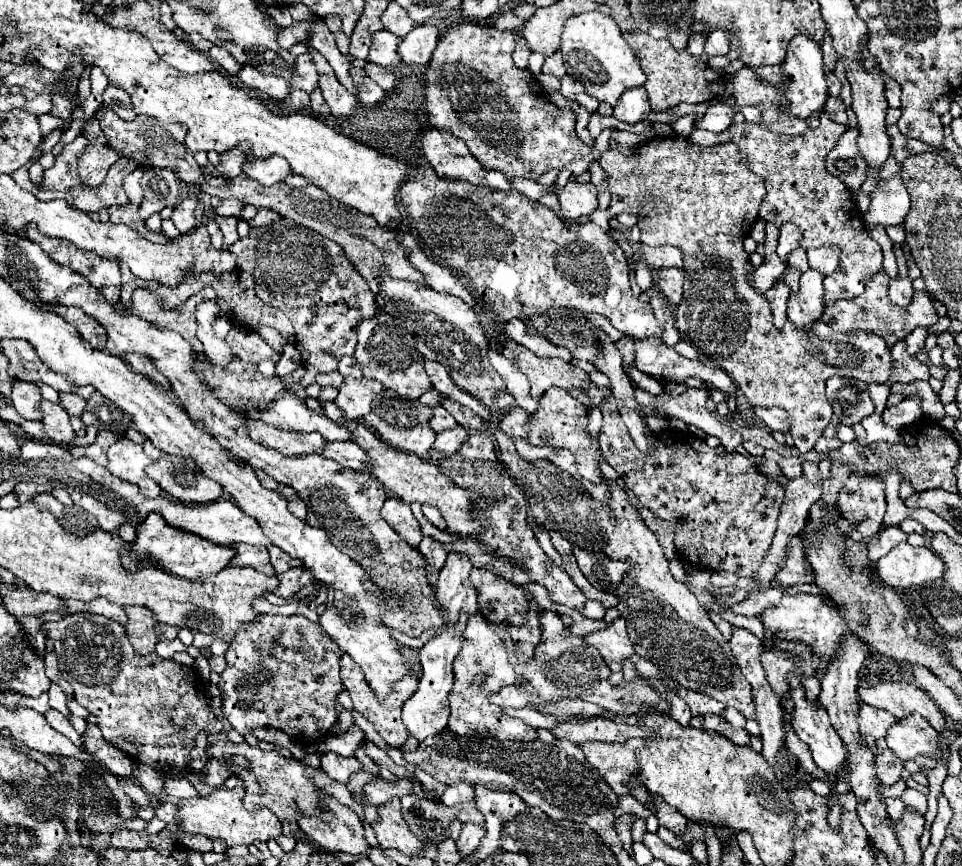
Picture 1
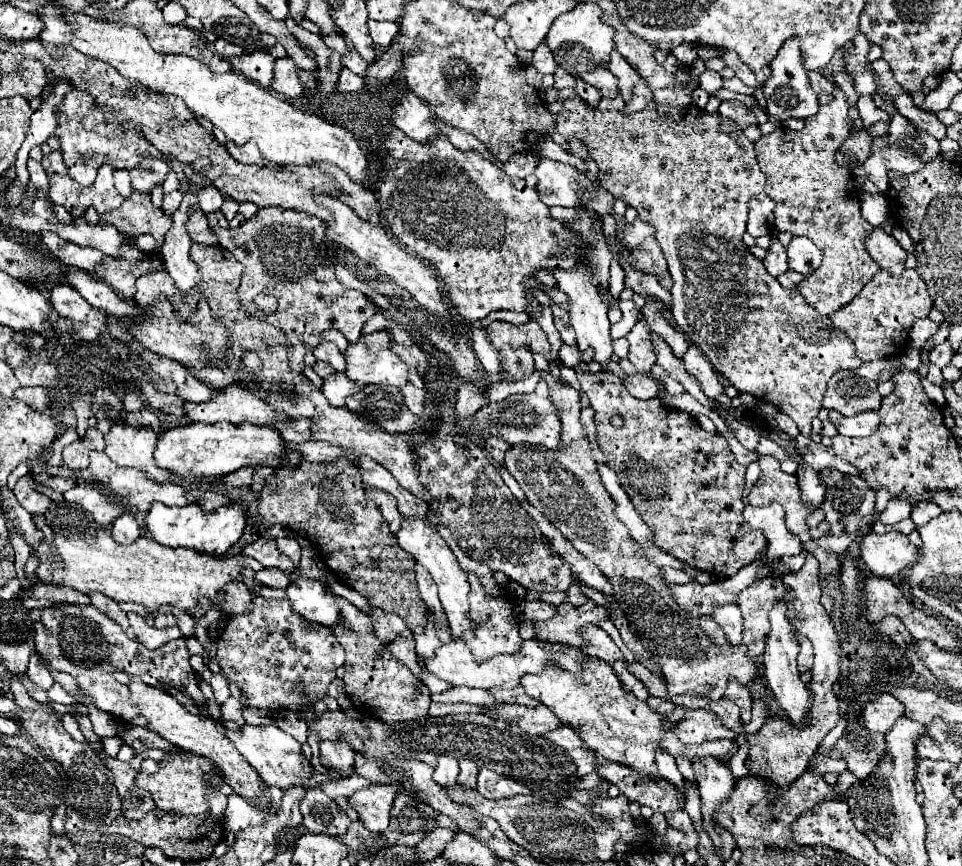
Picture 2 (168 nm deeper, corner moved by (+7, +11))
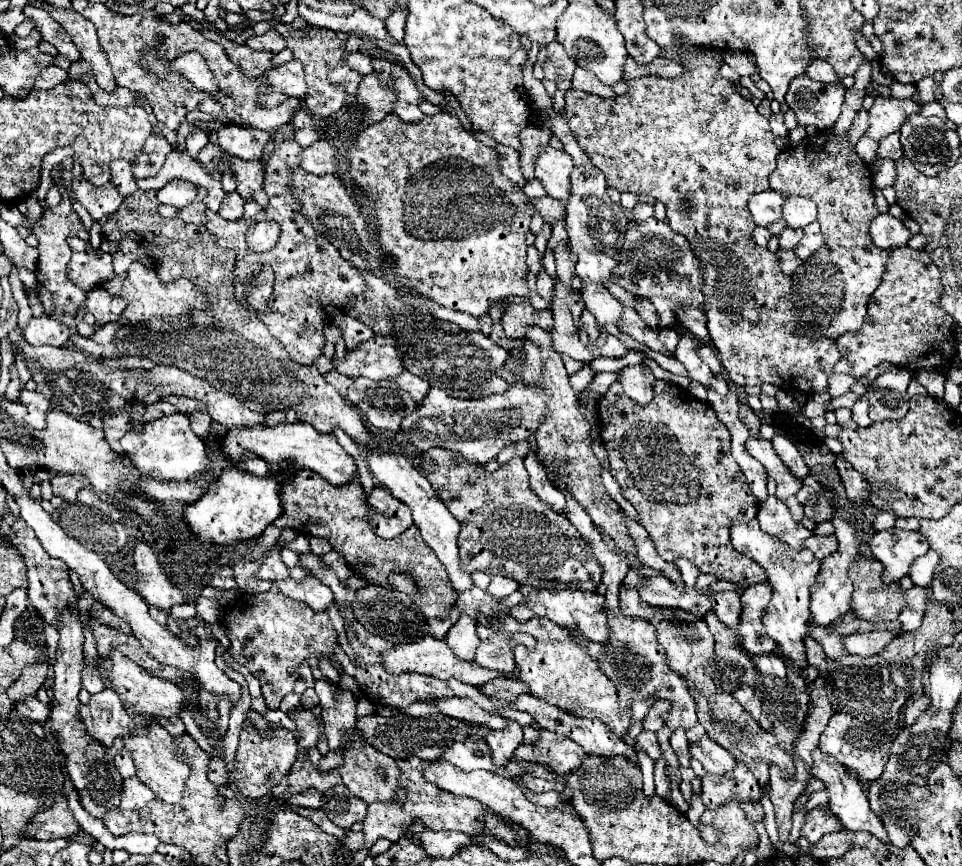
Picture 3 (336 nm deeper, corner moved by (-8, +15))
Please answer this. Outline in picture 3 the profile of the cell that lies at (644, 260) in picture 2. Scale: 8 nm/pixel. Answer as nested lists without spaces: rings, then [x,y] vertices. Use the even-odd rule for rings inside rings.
[[[650,218],[642,224],[634,222],[634,220],[628,220],[628,226],[626,226],[626,238],[624,238],[624,248],[622,248],[622,264],[618,264],[614,270],[612,270],[612,282],[620,284],[624,290],[636,294],[643,298],[648,298],[654,306],[656,306],[656,312],[660,314],[658,320],[660,320],[660,326],[662,328],[678,328],[680,326],[680,320],[676,318],[676,312],[680,306],[690,306],[690,304],[696,304],[698,308],[704,308],[704,292],[702,292],[702,284],[704,284],[704,276],[702,276],[702,270],[700,270],[700,262],[696,260],[688,240],[674,232],[668,222],[662,222],[658,218]]]

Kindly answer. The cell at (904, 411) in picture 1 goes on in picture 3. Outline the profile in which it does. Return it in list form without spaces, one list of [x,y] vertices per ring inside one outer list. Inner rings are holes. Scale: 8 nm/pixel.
[[[858,398],[856,404],[852,406],[852,420],[858,426],[868,426],[870,424],[870,418],[866,414],[866,398]]]

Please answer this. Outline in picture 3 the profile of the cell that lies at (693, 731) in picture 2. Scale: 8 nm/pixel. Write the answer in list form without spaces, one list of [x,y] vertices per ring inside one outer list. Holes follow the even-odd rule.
[[[606,612],[608,614],[608,628],[610,638],[604,644],[604,652],[598,658],[600,670],[616,684],[618,690],[618,704],[620,708],[628,710],[636,700],[646,700],[652,696],[652,700],[668,700],[672,708],[662,714],[668,728],[692,728],[698,724],[696,718],[696,702],[692,694],[686,688],[686,682],[676,676],[666,664],[664,664],[664,648],[656,640],[656,628],[646,618],[634,618],[626,616],[622,612]]]

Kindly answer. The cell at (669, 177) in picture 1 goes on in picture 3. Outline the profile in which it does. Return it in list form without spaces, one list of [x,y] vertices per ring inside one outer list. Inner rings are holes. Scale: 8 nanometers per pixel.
[[[684,42],[664,48],[664,56],[680,62],[684,74],[676,78],[642,76],[628,80],[626,94],[614,98],[600,98],[570,88],[566,92],[568,126],[580,148],[604,172],[610,188],[648,194],[662,202],[668,212],[670,228],[682,232],[692,244],[700,268],[704,268],[704,292],[708,292],[704,312],[708,316],[708,332],[730,380],[738,386],[774,384],[786,392],[804,392],[808,396],[822,394],[826,392],[828,378],[834,374],[834,364],[840,360],[836,340],[806,338],[806,332],[814,328],[808,324],[800,326],[794,320],[790,276],[780,270],[774,252],[752,244],[752,230],[756,224],[746,202],[748,196],[768,188],[768,176],[774,172],[780,152],[774,144],[768,118],[764,118],[750,100],[742,98],[730,80],[720,76],[722,60],[716,60],[712,50]],[[680,52],[698,52],[698,56],[680,60]]]

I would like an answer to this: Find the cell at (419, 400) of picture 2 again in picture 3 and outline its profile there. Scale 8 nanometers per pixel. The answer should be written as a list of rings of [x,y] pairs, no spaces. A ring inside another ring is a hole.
[[[402,370],[402,372],[394,378],[394,382],[396,382],[404,392],[408,392],[414,402],[422,402],[424,396],[428,394],[428,388],[430,388],[426,380],[410,374],[408,370]]]

